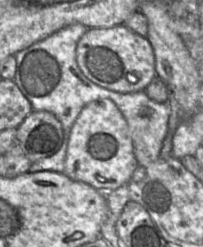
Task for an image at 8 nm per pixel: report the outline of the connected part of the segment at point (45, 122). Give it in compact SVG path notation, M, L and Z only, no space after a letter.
M33 110L16 128L16 143L32 163L55 154L63 138L61 122L49 111Z

